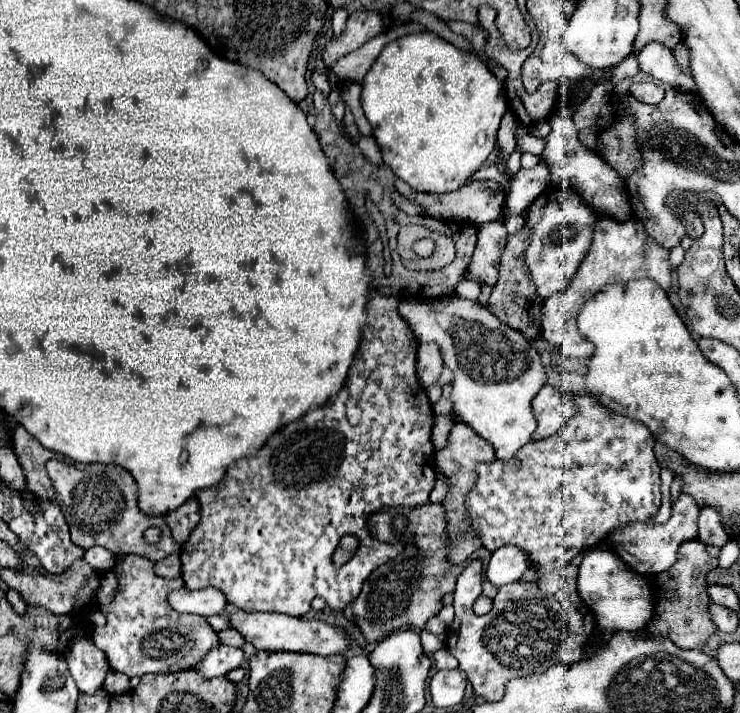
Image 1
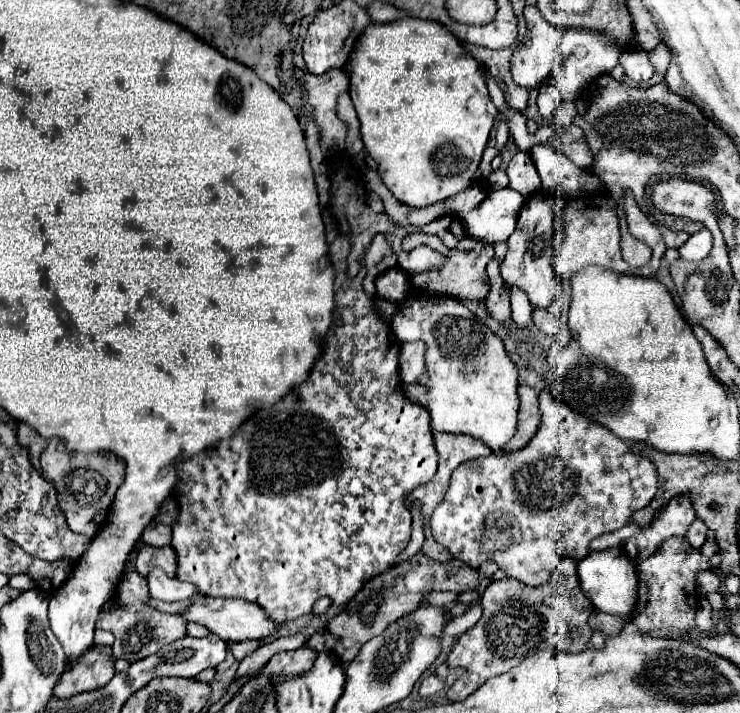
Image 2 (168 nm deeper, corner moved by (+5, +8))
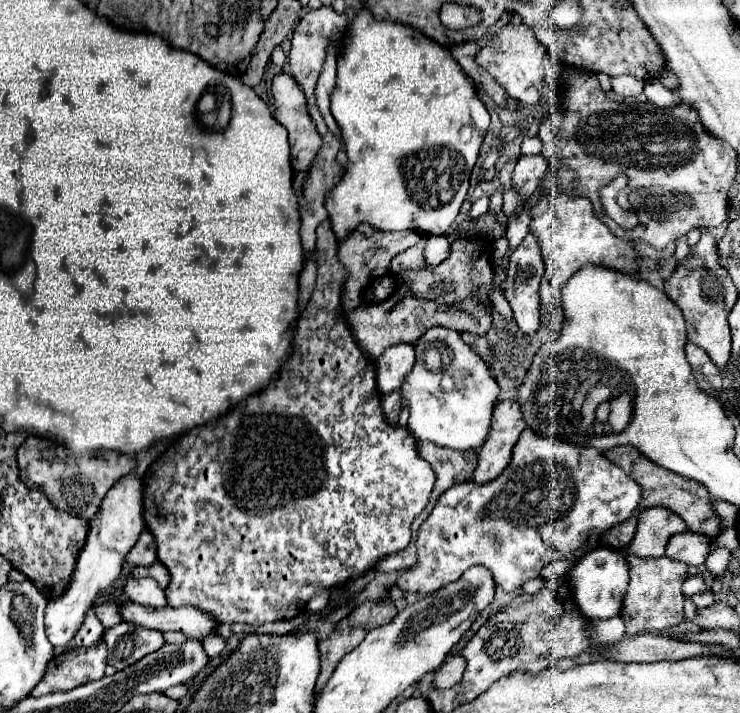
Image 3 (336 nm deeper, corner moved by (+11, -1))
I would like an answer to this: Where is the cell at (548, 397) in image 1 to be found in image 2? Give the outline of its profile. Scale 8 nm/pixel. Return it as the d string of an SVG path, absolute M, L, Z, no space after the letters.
M520 385L520 413L518 413L518 431L510 439L510 443L504 447L504 451L516 451L524 447L538 431L538 423L542 423L542 413L538 407L538 393L528 387Z

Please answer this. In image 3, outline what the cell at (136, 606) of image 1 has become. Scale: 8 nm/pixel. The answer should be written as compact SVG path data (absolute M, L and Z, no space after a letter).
M120 622L104 630L104 642L108 644L108 664L116 670L124 670L126 666L156 652L164 644L164 636L158 630Z

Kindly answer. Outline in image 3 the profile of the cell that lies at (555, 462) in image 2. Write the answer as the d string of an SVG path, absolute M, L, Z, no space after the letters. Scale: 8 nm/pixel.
M526 428L526 430L520 434L520 440L518 440L516 446L514 446L512 462L506 466L506 470L504 470L496 480L492 480L492 482L488 482L488 484L484 484L484 486L478 486L478 484L474 484L474 482L462 482L462 484L452 486L448 492L444 492L444 494L438 498L434 510L430 512L430 516L422 522L422 526L420 526L420 530L418 530L418 538L416 538L416 564L414 564L412 568L408 568L406 572L402 572L402 574L396 578L396 586L398 586L402 592L430 594L430 592L434 592L434 590L438 590L438 588L442 588L442 586L446 586L446 584L450 584L450 582L456 582L470 566L482 564L482 566L486 566L486 568L492 572L492 576L494 576L494 580L496 580L496 584L498 584L500 588L504 588L506 592L514 592L514 590L518 590L526 580L538 578L538 576L540 576L540 570L542 570L548 562L558 560L558 558L574 558L574 560L578 560L578 558L582 558L586 552L590 552L592 548L596 548L596 546L600 544L600 536L602 536L606 530L610 530L612 526L624 522L624 520L632 514L632 510L638 506L638 502L640 502L640 498L642 498L640 492L642 492L642 488L640 488L622 468L618 468L616 464L608 462L608 460L604 458L604 454L598 452L596 448L590 448L590 446L576 446L576 444L568 444L568 442L546 440L546 438L542 438L542 436L536 436L530 428Z

